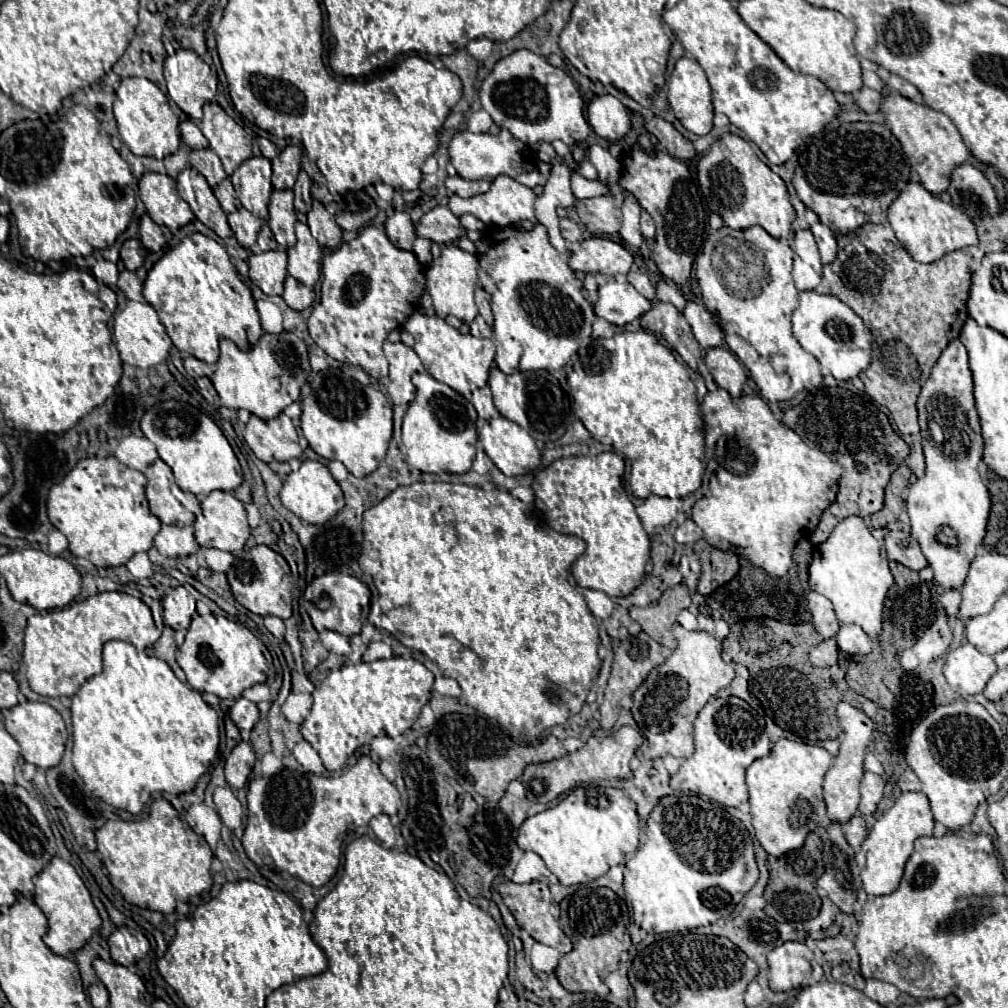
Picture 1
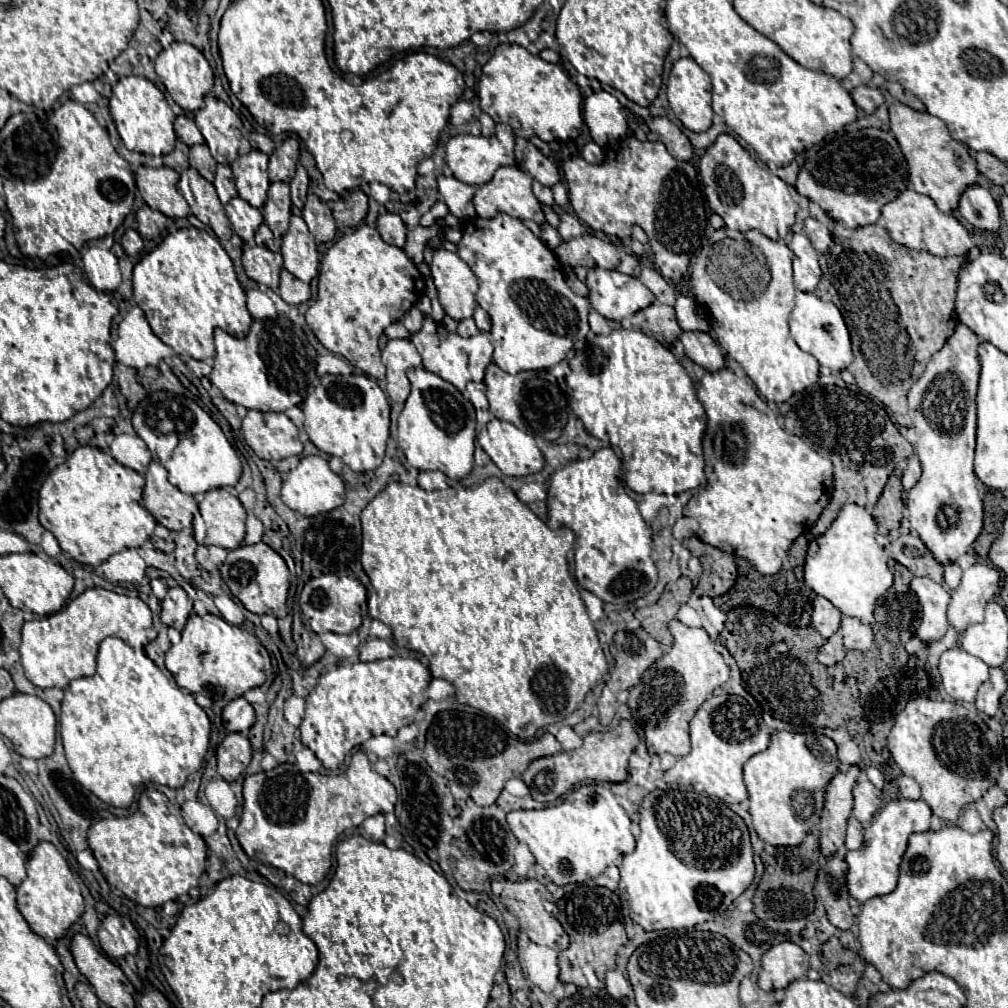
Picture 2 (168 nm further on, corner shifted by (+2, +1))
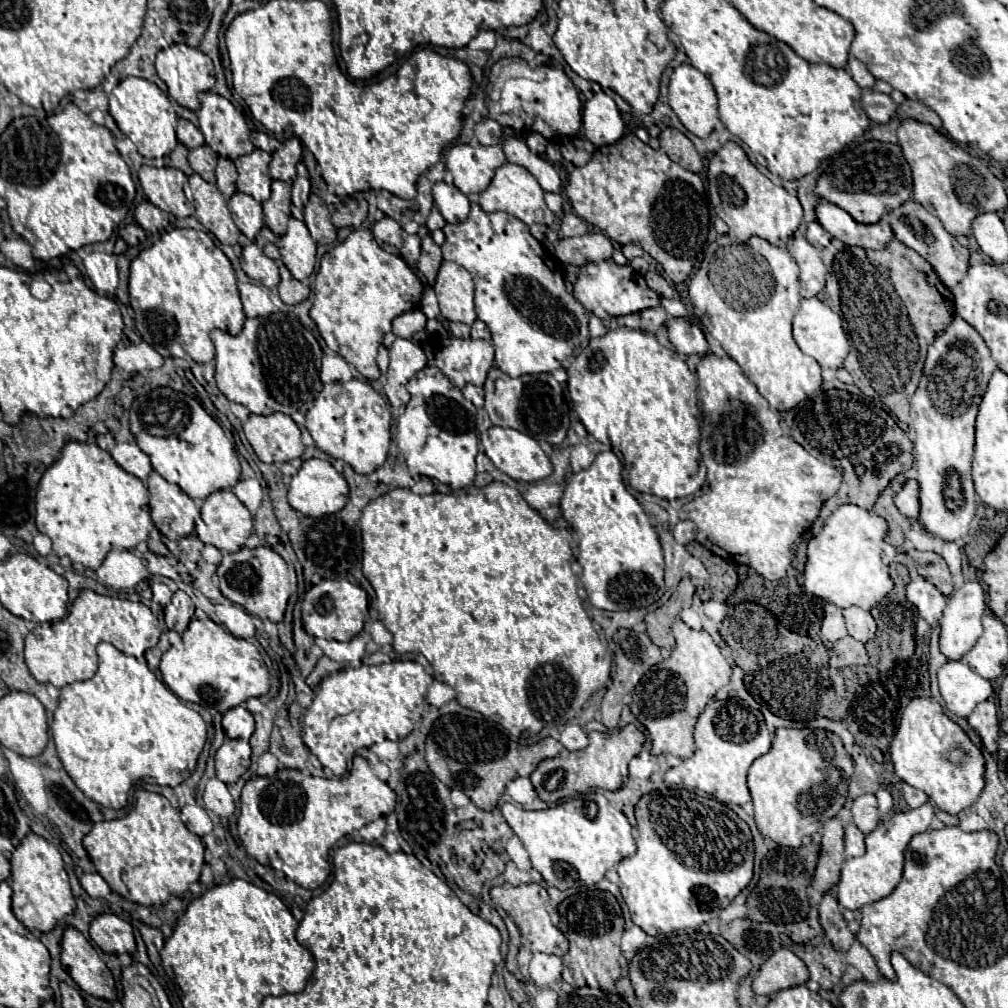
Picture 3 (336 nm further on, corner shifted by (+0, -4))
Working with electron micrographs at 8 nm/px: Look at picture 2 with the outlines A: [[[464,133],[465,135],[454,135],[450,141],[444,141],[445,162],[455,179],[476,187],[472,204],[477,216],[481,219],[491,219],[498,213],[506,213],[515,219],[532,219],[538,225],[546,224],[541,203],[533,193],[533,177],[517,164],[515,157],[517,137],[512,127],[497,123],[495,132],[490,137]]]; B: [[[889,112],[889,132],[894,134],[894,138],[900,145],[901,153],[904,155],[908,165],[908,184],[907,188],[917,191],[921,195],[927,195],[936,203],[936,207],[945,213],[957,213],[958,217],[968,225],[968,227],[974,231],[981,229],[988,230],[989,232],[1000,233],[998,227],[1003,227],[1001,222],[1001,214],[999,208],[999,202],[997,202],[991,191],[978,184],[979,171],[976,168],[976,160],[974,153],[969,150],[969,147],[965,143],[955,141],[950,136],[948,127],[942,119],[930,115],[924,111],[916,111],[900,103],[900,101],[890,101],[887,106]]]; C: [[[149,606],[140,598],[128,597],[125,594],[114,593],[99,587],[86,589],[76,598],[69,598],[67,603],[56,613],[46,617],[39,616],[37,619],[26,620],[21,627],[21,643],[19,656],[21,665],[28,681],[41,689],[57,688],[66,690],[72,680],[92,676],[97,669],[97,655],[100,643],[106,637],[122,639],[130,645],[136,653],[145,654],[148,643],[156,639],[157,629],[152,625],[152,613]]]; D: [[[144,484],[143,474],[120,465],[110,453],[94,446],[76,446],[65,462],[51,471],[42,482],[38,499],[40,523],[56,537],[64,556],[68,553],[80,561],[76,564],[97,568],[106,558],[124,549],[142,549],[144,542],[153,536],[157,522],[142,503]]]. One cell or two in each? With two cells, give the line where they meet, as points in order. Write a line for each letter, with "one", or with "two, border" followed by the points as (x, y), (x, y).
A: two, border (517, 165), (500, 166), (487, 182), (480, 184), (476, 188)
B: two, border (977, 182), (970, 184), (959, 195), (956, 212)
C: one
D: one

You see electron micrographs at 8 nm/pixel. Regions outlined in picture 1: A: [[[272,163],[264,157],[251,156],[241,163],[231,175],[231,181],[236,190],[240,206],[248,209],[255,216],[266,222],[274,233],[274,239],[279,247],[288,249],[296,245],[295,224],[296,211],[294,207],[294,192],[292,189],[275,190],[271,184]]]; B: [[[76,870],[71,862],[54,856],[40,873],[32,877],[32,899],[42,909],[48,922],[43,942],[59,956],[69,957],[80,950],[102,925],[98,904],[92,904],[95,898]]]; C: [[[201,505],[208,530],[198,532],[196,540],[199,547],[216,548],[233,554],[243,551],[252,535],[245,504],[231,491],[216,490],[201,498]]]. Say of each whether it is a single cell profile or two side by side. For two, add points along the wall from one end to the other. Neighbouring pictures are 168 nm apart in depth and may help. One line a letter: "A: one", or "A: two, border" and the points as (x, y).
A: two, border (273, 189), (269, 195), (266, 222)
B: one
C: one

